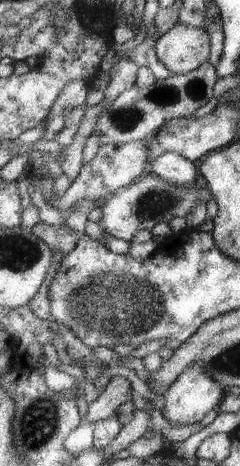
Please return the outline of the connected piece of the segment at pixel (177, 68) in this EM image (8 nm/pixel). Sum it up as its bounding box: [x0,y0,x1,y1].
[155,23,210,74]

